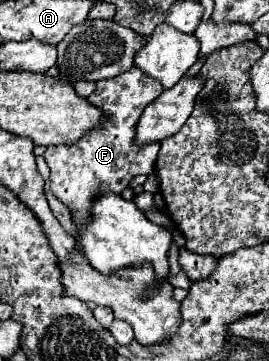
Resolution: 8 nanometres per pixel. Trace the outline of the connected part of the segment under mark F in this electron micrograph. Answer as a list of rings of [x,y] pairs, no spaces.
[[[132,68],[126,74],[120,74],[116,78],[106,78],[96,82],[96,90],[88,96],[92,106],[100,108],[106,116],[100,126],[92,128],[84,138],[80,138],[74,144],[64,146],[48,146],[44,152],[44,160],[50,166],[50,182],[52,192],[56,198],[60,198],[72,212],[74,222],[86,224],[90,220],[90,204],[92,198],[102,190],[110,190],[114,194],[120,194],[128,182],[138,174],[150,174],[156,164],[156,156],[160,150],[158,142],[152,142],[150,146],[136,146],[136,124],[142,116],[144,108],[156,100],[164,88],[160,82],[152,80],[152,76],[144,74],[140,68]]]

